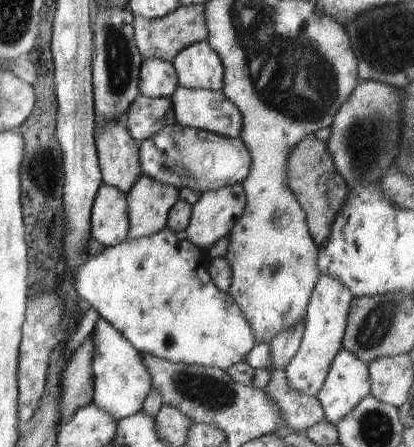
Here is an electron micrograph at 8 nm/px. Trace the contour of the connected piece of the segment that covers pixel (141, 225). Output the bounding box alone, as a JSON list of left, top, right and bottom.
[125,174,180,242]

